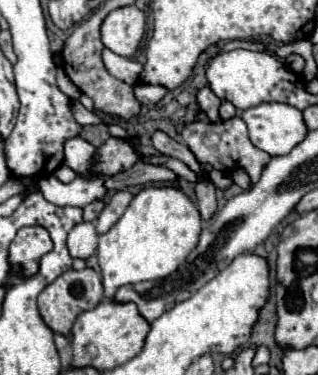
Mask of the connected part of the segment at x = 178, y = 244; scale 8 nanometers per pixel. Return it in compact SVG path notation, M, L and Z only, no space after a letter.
M144 187L128 205L120 221L104 235L100 235L98 245L98 265L102 274L104 296L114 297L114 291L122 285L132 285L140 281L154 281L172 275L188 257L188 253L198 245L202 231L202 219L196 205L176 187Z

